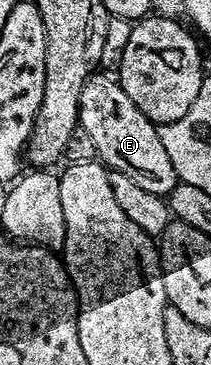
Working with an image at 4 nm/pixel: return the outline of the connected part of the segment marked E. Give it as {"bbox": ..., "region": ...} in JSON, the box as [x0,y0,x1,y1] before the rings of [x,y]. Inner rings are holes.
{"bbox":[77,72,179,195],"region":[[[94,72],[87,84],[83,84],[77,117],[80,129],[91,135],[97,149],[97,158],[109,170],[123,172],[123,176],[135,180],[135,184],[140,184],[147,192],[169,195],[179,179],[175,164],[171,164],[171,156],[167,156],[167,148],[163,148],[157,126],[147,116],[143,116],[139,108],[135,108],[135,100],[123,92],[116,77],[108,78],[101,73]]]}

